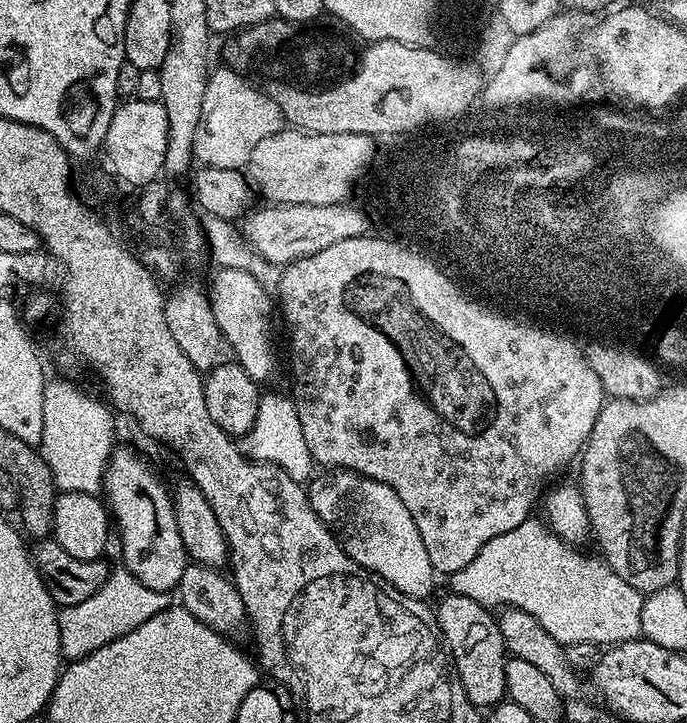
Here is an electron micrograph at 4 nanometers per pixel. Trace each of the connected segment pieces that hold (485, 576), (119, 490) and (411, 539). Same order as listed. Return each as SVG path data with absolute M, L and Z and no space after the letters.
M530 518L506 534L490 538L462 570L451 573L451 591L474 598L474 602L489 610L526 610L565 646L611 646L637 639L641 635L645 597L634 586L622 582L603 559L583 556L576 548L579 547L556 535L547 523L539 524L536 518Z
M117 447L108 457L108 469L104 472L102 492L106 497L106 504L115 527L116 524L120 527L120 548L124 551L123 567L150 590L171 593L179 585L182 570L184 565L189 563L189 558L182 546L182 534L178 534L176 505L170 488L156 477L155 470L142 457L135 456L128 448Z
M336 470L324 475L328 476L311 481L312 489L309 487L306 495L318 518L338 533L347 556L358 562L358 566L362 566L367 572L371 572L373 576L383 581L389 589L399 593L401 597L430 595L432 579L434 579L430 554L426 554L426 542L422 542L422 534L418 534L418 526L414 526L414 518L410 518L410 510L406 510L402 498L398 498L398 494L390 490L390 486L359 476L356 472Z

